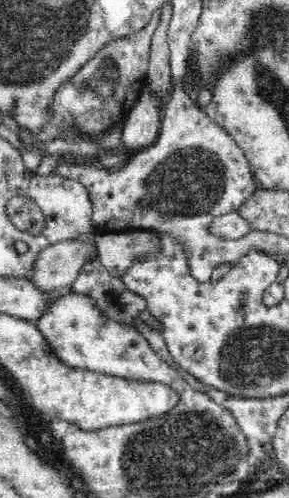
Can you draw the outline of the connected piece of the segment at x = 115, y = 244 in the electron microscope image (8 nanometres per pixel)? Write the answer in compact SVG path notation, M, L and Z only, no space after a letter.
M153 231L94 233L97 255L112 277L124 277L132 263L160 251L160 238Z

